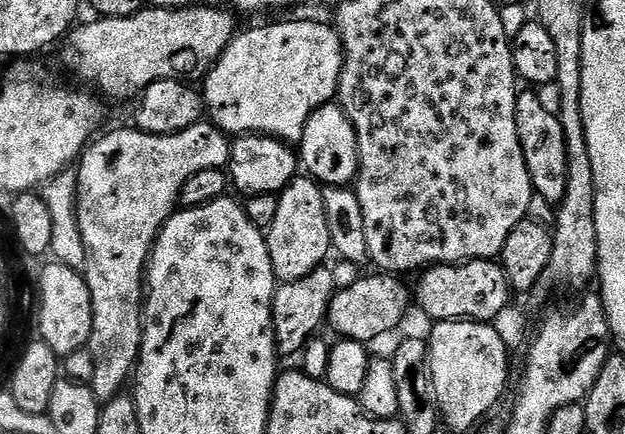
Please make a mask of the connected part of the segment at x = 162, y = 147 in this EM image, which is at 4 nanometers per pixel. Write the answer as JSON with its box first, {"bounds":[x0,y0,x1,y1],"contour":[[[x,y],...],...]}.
{"bounds":[75,120,230,403],"contour":[[[208,120],[187,127],[171,135],[151,135],[143,130],[117,129],[114,133],[102,132],[81,154],[75,165],[77,175],[77,217],[86,247],[88,265],[83,276],[91,291],[93,322],[87,354],[93,360],[93,374],[87,377],[93,394],[104,403],[118,396],[125,380],[134,376],[141,355],[143,328],[143,302],[147,292],[147,266],[153,245],[161,229],[178,208],[183,183],[199,171],[225,169],[229,163],[230,138]]]}

